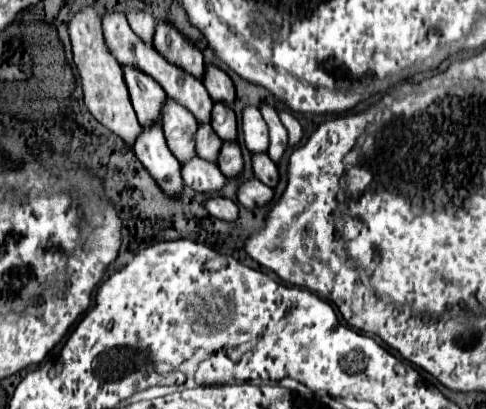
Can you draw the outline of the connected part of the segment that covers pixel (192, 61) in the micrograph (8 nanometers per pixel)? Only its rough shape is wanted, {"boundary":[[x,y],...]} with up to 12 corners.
{"boundary":[[168,22],[156,24],[154,48],[202,80],[200,50]]}

